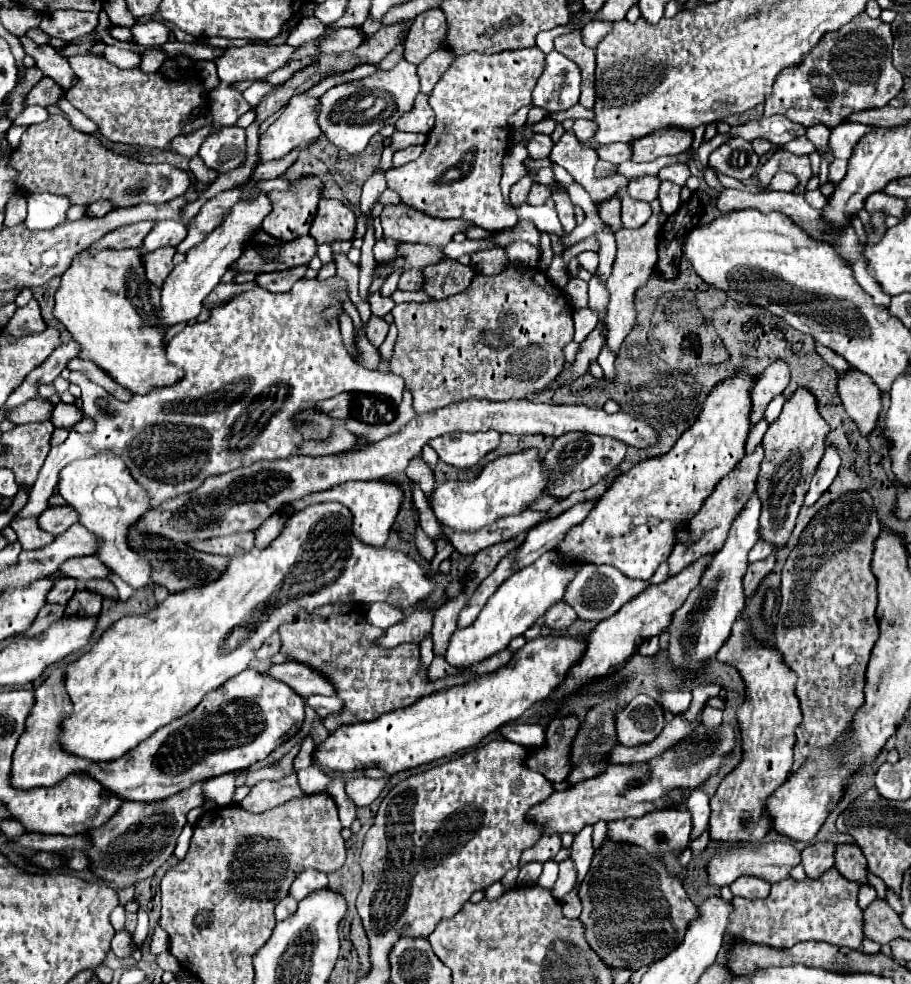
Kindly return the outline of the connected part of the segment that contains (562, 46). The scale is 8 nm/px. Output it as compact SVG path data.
M582 28L572 30L570 34L562 34L554 40L554 48L562 52L564 56L570 56L570 60L578 62L582 70L582 94L580 104L584 108L594 108L596 96L594 96L594 50L588 48L582 42Z

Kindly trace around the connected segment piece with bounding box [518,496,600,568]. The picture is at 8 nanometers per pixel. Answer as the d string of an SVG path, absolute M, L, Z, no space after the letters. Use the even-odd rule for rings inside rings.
M600 496L598 498L592 498L592 500L578 502L576 506L572 506L566 512L562 512L560 516L536 524L528 532L524 544L520 546L518 568L524 568L526 564L532 564L544 552L554 550L564 540L564 536L570 532L572 526L578 526L578 524L582 524L586 520L586 516L598 504L598 500L600 500Z

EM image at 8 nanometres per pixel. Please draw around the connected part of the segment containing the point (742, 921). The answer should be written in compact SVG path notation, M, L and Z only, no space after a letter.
M836 868L826 870L820 878L806 878L802 882L786 878L772 884L768 898L734 898L734 916L724 938L724 948L716 962L728 964L728 952L734 944L760 944L772 948L792 948L796 942L816 940L846 948L860 948L862 944L862 910L858 906L861 884L849 881Z

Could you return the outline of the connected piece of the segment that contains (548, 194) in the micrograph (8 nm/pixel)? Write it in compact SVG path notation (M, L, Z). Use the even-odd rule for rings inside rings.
M534 184L528 194L528 204L532 206L544 206L546 200L552 198L552 186L546 184Z

